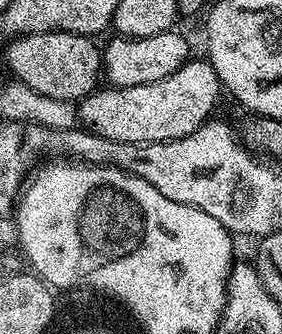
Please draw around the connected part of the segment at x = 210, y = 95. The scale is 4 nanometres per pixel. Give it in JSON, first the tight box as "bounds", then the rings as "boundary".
{"bounds":[79,58,223,143],"boundary":[[[190,58],[171,77],[163,77],[163,81],[151,81],[147,85],[135,85],[134,87],[109,87],[107,91],[98,89],[92,91],[86,99],[80,100],[79,117],[88,130],[95,135],[101,135],[104,139],[119,141],[120,143],[162,143],[172,139],[182,139],[191,133],[195,133],[203,124],[208,123],[217,102],[223,96],[221,81],[213,66],[204,58]]]}

